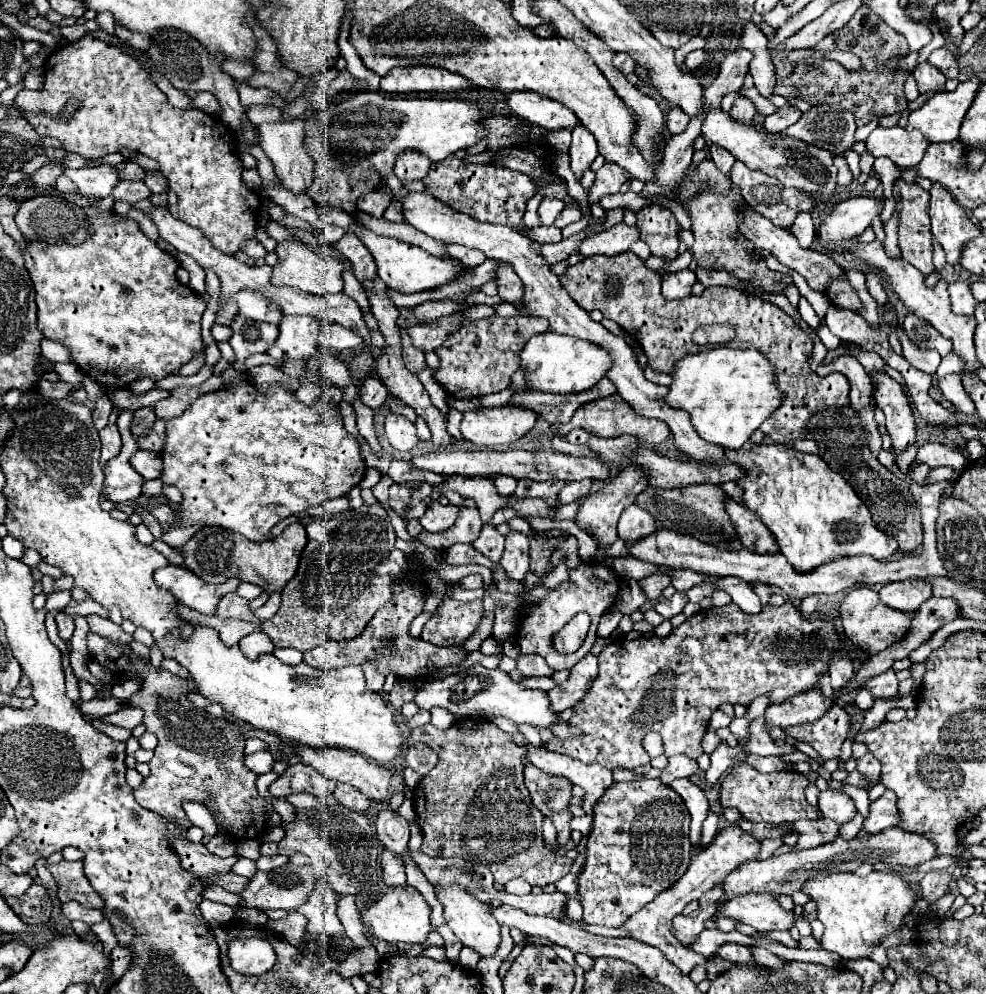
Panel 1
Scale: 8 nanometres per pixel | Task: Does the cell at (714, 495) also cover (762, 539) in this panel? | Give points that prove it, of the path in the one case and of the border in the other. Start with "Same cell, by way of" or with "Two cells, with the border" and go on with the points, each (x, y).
Two cells, with the border (726, 508), (727, 513), (730, 515), (730, 518), (732, 519), (732, 522), (734, 522), (738, 534), (740, 535), (739, 542)

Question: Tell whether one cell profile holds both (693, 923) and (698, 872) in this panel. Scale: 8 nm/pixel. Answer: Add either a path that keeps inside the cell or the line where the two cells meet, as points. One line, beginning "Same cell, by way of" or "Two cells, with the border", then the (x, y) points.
Two cells, with the border (699, 901), (702, 899), (703, 895), (706, 895), (706, 892), (711, 891), (713, 887), (723, 883)

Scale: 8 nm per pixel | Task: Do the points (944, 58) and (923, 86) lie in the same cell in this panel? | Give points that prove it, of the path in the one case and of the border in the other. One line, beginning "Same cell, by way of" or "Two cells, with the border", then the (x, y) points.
Two cells, with the border (928, 61), (930, 61), (936, 68), (939, 68), (939, 71), (942, 71), (947, 76), (947, 78)

